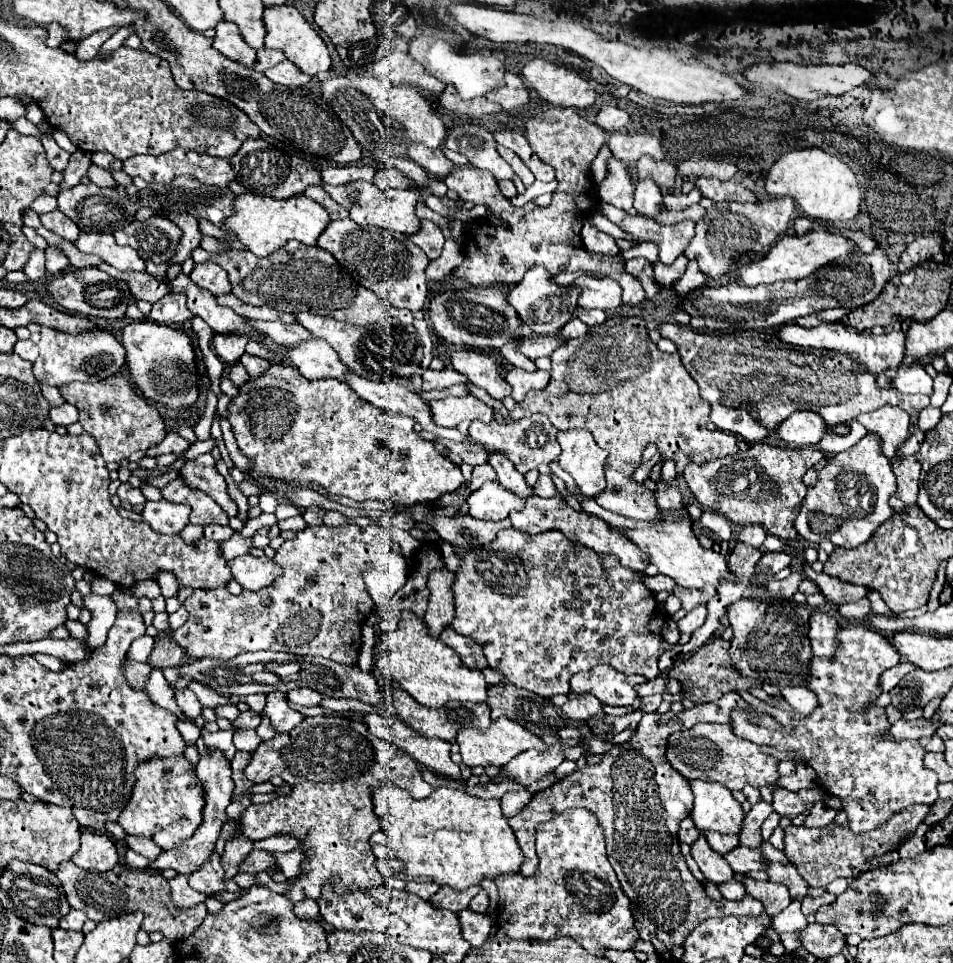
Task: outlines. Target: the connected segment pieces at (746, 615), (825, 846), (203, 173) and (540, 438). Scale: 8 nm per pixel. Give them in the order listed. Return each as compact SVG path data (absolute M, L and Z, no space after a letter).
M742 597L728 605L728 621L734 629L730 645L730 661L738 673L772 683L776 687L804 685L808 681L808 663L812 659L808 641L808 617L806 605L792 599L752 599Z
M912 805L904 811L898 811L884 827L878 827L876 831L870 831L866 835L852 835L848 827L848 819L844 811L838 811L834 821L822 829L806 829L806 827L786 827L784 835L784 853L788 859L796 865L798 873L810 883L810 887L826 887L836 877L858 877L858 867L862 863L868 863L872 857L882 855L886 851L896 849L906 833L914 833L916 827L922 823L922 819L928 815L926 805Z
M180 147L172 149L172 151L166 151L164 155L134 155L134 157L128 157L124 161L124 171L130 177L134 177L134 175L142 177L148 183L170 183L176 175L182 175L182 173L190 173L196 179L200 179L202 183L218 185L218 187L228 187L228 183L234 179L234 171L232 171L228 159L200 155L196 151L188 151L188 149L180 149Z
M540 413L524 417L520 421L510 421L510 423L492 421L492 423L484 425L480 421L472 421L470 429L468 429L470 439L482 443L486 449L504 451L520 473L528 473L530 469L536 469L540 463L550 463L560 455L560 445L556 441L556 433L558 433L558 429L548 421L548 417L544 417Z

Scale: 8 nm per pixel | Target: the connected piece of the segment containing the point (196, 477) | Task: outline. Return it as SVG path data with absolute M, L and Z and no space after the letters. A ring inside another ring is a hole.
M210 453L198 455L196 459L188 461L180 469L180 479L184 477L184 483L188 487L204 491L208 497L212 497L230 517L236 517L236 503L226 493L226 481L216 471L216 461Z

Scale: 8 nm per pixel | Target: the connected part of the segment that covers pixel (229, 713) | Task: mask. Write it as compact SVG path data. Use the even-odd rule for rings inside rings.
M227 704L227 705L217 705L214 708L214 712L217 717L223 717L228 719L230 722L233 722L239 715L240 711L236 707L236 705Z

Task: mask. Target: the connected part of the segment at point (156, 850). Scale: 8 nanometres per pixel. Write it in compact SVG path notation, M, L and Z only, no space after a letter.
M126 835L126 845L130 847L130 849L134 849L136 853L140 853L140 855L144 855L144 857L148 857L148 859L156 859L158 855L160 855L160 847L156 847L150 839L144 839L144 837L132 837L132 835Z

